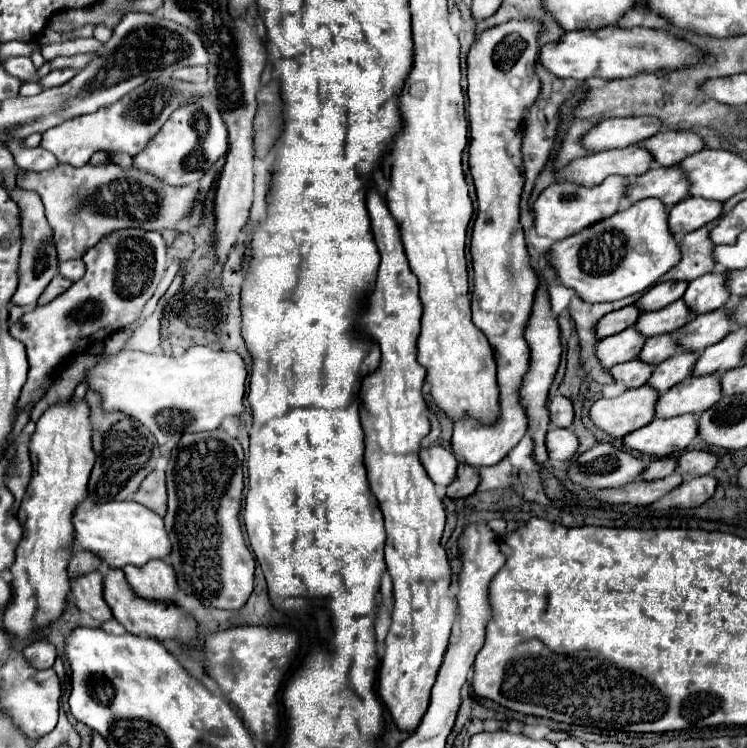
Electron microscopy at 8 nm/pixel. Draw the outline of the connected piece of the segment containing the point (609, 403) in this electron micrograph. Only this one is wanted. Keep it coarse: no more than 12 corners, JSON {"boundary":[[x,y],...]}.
{"boundary":[[648,386],[600,398],[590,420],[624,438],[646,426],[658,394]]}

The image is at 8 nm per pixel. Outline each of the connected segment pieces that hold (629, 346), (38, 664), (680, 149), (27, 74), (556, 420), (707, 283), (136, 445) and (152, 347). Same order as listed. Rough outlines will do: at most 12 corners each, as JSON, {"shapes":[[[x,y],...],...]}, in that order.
{"shapes":[[[634,328],[604,338],[596,358],[604,368],[634,360],[646,338]],[[46,640],[30,642],[26,662],[36,670],[52,668],[56,648]],[[658,132],[638,146],[658,166],[676,166],[704,142],[692,132]],[[8,58],[4,68],[22,82],[38,82],[30,58]],[[554,396],[548,404],[550,426],[570,428],[572,402]],[[724,272],[692,280],[684,302],[692,316],[726,306]],[[86,392],[96,464],[84,504],[130,500],[156,466],[150,430]],[[162,308],[138,326],[128,348],[162,352],[160,320]]]}

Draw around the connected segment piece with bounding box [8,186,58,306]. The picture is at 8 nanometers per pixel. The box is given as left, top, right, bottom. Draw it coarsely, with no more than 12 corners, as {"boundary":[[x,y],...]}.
{"boundary":[[14,186],[22,216],[20,284],[30,306],[58,274],[52,228],[40,196]]}

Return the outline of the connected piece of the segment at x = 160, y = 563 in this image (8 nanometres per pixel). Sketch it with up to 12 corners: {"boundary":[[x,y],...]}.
{"boundary":[[164,560],[124,566],[134,594],[176,604],[176,572]]}

